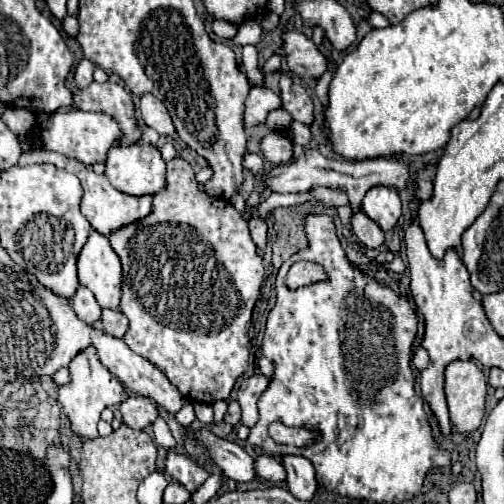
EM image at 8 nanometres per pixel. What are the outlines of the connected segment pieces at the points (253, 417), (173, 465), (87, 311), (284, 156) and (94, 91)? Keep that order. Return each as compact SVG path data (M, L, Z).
M253 375L245 379L239 387L239 405L243 409L243 423L245 425L255 425L257 423L257 399L263 395L263 391L269 387L269 379L263 375Z
M175 449L167 451L165 475L181 483L189 495L193 495L209 479L209 471L199 459L193 459L187 453L177 453Z
M83 285L77 287L75 295L71 297L71 305L73 305L73 311L77 313L77 317L83 319L85 323L95 323L101 317L101 307L99 307L97 299Z
M275 131L261 141L261 153L271 163L287 163L293 155L291 141L285 137L283 131Z
M93 81L89 87L73 95L73 107L79 111L101 111L115 117L125 131L123 143L115 145L133 145L141 139L141 133L135 123L135 105L131 101L131 95L125 87L117 83Z

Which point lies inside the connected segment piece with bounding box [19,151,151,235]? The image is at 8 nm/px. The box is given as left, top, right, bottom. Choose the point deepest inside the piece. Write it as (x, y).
(107, 209)

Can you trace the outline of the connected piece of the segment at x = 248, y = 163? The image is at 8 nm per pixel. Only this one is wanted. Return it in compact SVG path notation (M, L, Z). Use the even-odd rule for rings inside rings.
M250 153L249 155L246 155L243 160L243 166L244 168L253 172L258 181L262 181L264 160L261 155L257 155L256 153Z

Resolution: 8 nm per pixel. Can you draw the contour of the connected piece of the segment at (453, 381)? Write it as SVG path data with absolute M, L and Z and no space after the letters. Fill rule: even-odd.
M453 361L447 365L445 395L455 429L459 433L479 429L485 415L487 381L473 361Z

